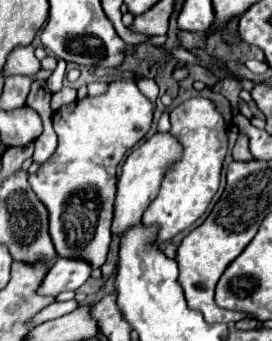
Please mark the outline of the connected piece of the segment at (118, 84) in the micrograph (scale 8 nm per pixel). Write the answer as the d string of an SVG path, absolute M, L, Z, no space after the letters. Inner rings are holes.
M123 77L111 81L107 91L97 97L85 97L75 103L63 105L53 113L53 127L59 137L59 145L49 161L45 161L35 175L29 175L29 185L35 191L37 199L49 211L49 235L53 239L55 251L61 257L79 257L89 259L93 269L105 263L109 243L111 243L111 221L113 221L113 205L117 193L117 167L123 161L125 153L137 145L149 131L153 123L155 105L149 97L145 97L135 77Z

